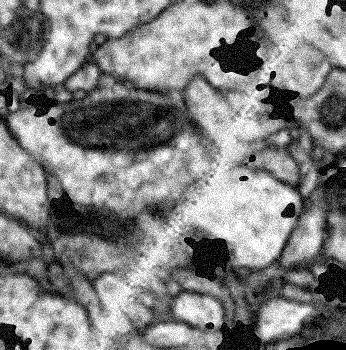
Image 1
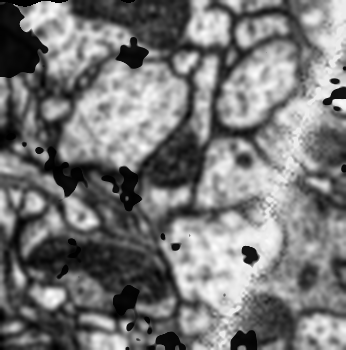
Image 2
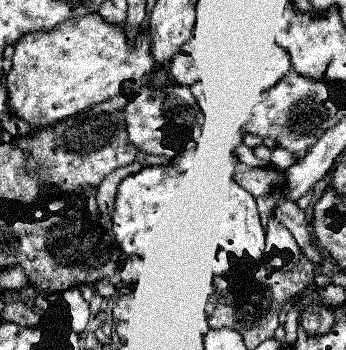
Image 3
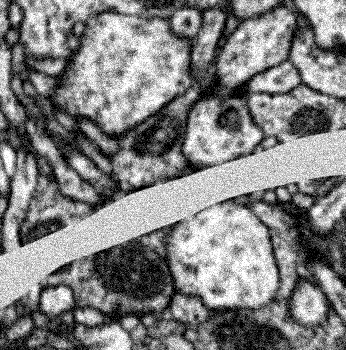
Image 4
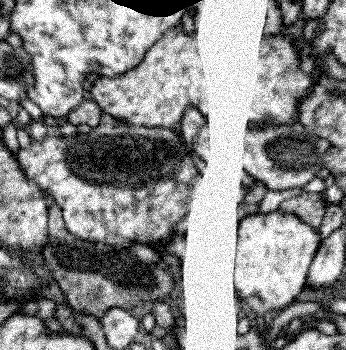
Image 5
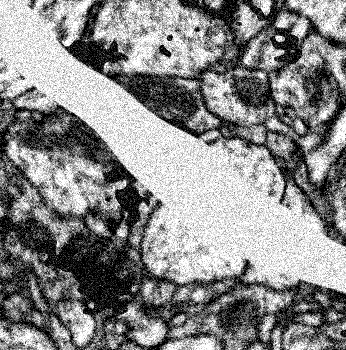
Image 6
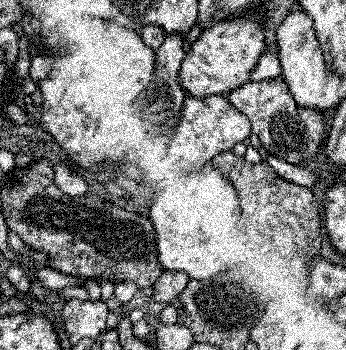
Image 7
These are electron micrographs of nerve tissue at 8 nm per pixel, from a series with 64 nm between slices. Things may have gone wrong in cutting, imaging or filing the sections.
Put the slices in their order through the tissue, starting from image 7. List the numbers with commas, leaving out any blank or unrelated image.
7, 2, 4, 3, 6, 5, 1

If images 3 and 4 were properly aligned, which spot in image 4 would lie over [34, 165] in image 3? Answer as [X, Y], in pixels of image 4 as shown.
[92, 163]

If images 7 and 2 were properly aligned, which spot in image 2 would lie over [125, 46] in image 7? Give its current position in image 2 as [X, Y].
[152, 81]

